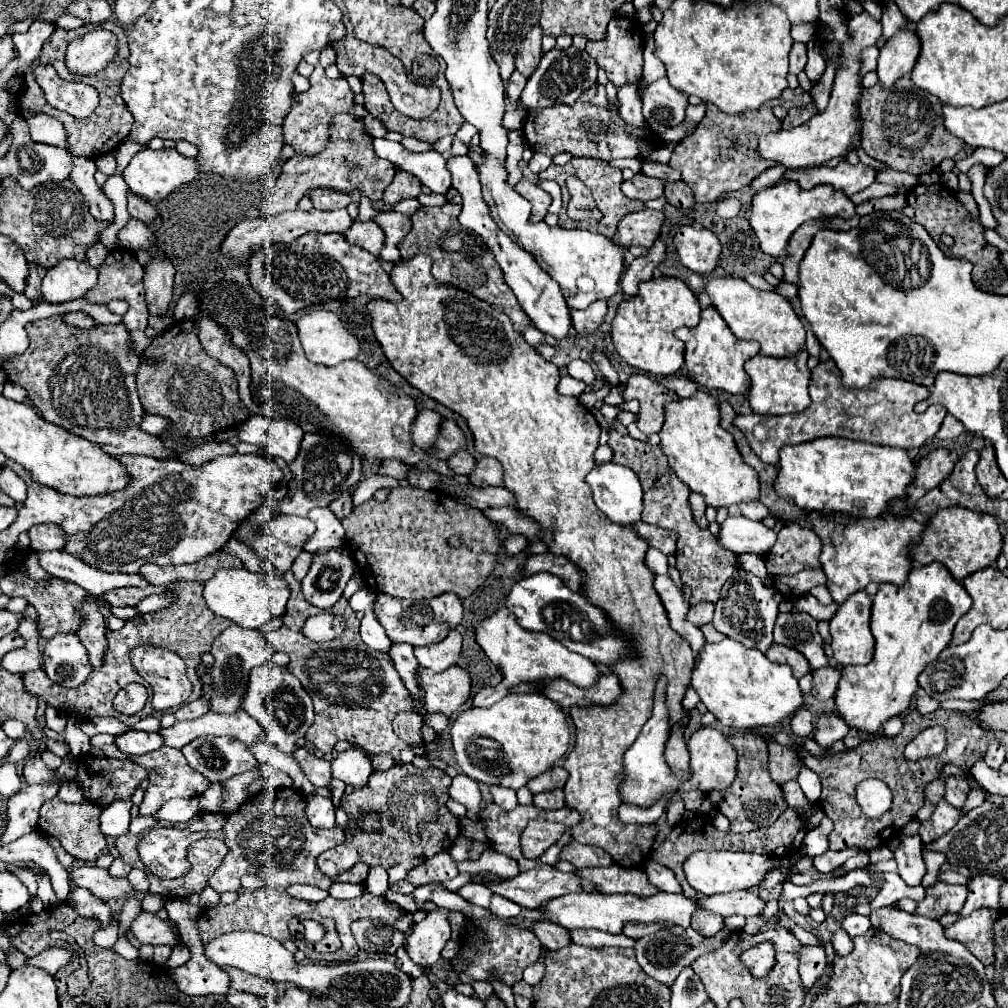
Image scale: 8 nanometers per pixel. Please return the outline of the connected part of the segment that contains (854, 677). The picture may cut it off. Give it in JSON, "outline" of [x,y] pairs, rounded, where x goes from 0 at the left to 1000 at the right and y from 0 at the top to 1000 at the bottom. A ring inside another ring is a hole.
{"outline":[[[923,559],[915,563],[907,563],[903,566],[903,572],[897,580],[885,580],[885,578],[875,578],[871,588],[867,590],[865,598],[865,630],[869,634],[869,646],[867,654],[861,660],[843,660],[837,664],[835,674],[831,678],[829,686],[829,699],[831,699],[831,709],[839,715],[843,723],[849,723],[857,729],[869,729],[875,721],[877,715],[897,709],[903,703],[905,691],[911,684],[911,670],[915,664],[925,658],[933,646],[942,638],[944,626],[948,616],[964,602],[964,592],[956,584],[954,578],[944,574],[940,564],[933,559]]]}

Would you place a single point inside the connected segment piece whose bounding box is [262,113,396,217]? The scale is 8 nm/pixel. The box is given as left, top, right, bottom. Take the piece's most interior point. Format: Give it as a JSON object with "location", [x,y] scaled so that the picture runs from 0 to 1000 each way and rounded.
{"location":[325,168]}

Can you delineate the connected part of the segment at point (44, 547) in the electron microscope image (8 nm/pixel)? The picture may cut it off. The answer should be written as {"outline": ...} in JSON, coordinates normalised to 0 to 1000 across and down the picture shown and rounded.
{"outline":[[[54,519],[34,521],[28,531],[32,535],[32,547],[62,547],[63,543],[63,527]]]}

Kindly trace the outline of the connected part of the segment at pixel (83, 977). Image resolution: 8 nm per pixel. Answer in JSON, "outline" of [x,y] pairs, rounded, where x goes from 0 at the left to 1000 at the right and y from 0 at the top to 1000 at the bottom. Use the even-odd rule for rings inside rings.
{"outline":[[[81,955],[81,959],[75,961],[75,963],[65,971],[65,975],[67,975],[67,987],[83,987],[85,981],[89,979],[85,955]]]}

